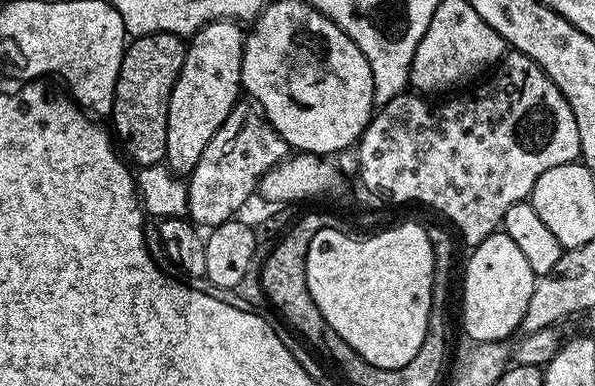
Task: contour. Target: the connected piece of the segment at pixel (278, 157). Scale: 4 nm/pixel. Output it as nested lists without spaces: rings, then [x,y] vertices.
[[[238,103],[223,119],[223,127],[215,131],[215,136],[211,138],[211,143],[203,150],[203,155],[199,158],[199,163],[195,163],[192,173],[187,177],[187,217],[188,220],[197,227],[212,227],[221,225],[225,221],[234,220],[237,213],[249,201],[249,196],[258,192],[263,175],[271,167],[275,167],[286,157],[290,156],[291,150],[288,143],[271,127],[271,123],[265,118],[256,104]]]

